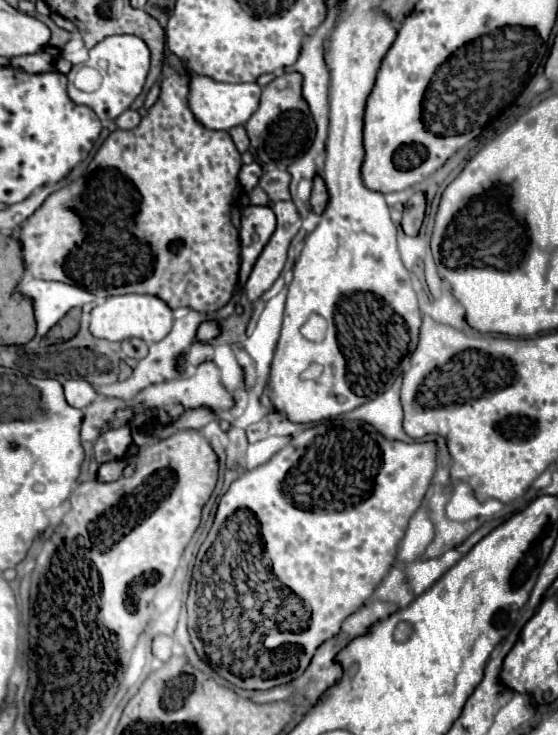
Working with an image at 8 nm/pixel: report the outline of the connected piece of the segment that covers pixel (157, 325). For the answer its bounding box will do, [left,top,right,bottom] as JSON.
[88,294,172,344]

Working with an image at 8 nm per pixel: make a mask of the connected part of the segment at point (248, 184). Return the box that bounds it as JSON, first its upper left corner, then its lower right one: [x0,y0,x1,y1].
[238,162,262,192]

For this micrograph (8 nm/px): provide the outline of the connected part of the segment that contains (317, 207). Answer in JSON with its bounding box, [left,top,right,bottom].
[310,176,328,214]

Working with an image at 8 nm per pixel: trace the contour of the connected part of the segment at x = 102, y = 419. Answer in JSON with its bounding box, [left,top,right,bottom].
[80,396,122,442]

